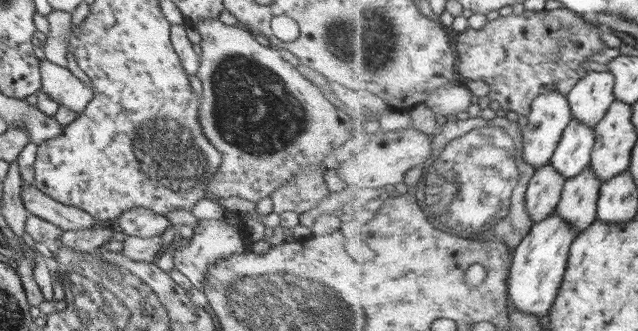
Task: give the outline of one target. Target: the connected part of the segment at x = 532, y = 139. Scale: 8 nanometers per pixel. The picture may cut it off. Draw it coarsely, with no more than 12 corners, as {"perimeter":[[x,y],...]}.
{"perimeter":[[561,90],[533,100],[522,128],[524,160],[552,162],[573,117]]}

